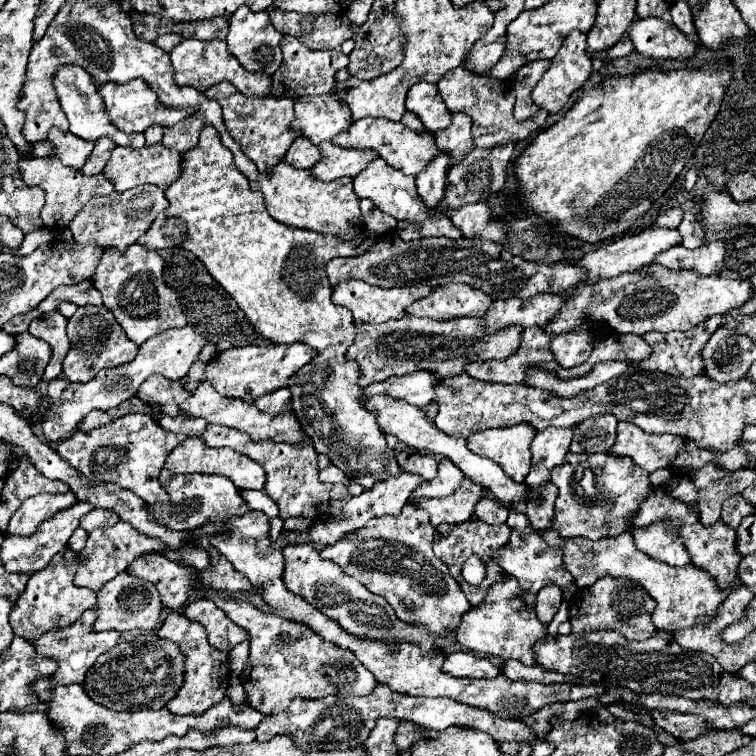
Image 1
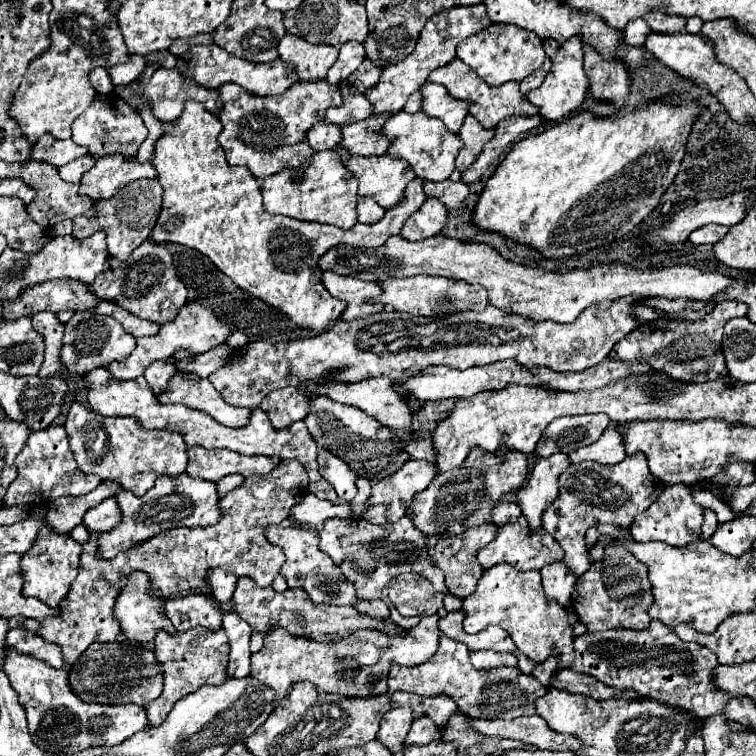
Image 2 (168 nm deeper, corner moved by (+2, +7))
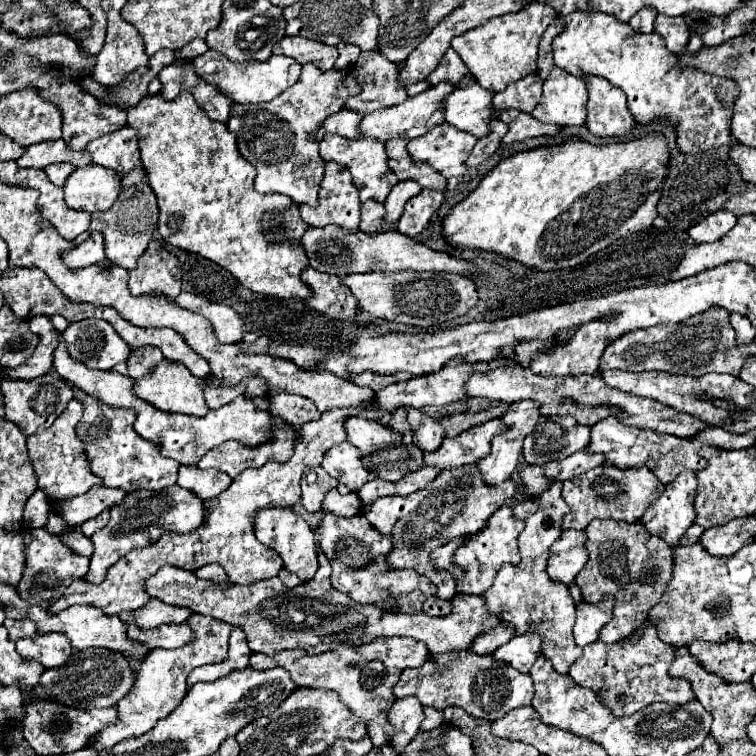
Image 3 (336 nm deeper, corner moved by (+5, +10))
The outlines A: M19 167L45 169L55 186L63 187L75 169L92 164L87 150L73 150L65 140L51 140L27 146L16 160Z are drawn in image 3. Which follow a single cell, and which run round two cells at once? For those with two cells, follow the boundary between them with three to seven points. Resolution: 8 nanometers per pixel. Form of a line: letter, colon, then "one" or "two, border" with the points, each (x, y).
A: two, border (44, 168), (58, 161), (68, 161), (76, 168)

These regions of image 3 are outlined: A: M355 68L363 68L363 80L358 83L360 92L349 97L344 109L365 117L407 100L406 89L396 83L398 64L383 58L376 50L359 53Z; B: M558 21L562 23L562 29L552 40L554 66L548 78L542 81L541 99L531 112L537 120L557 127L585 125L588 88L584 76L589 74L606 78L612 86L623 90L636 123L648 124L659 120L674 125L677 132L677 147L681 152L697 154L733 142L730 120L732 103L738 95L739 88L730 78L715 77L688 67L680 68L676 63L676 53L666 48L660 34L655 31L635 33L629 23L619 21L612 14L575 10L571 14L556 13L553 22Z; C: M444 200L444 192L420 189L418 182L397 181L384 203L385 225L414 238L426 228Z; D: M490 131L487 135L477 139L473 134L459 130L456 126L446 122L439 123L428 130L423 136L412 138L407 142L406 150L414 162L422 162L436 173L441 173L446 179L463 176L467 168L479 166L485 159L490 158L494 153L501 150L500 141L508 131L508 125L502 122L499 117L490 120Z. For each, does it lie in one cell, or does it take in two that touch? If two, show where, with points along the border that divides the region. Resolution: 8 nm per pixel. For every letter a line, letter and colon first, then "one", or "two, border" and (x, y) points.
A: one
B: two, border (554, 65), (556, 64), (583, 78)
C: two, border (420, 189), (405, 204), (398, 218), (396, 228)
D: two, border (478, 139), (467, 154), (465, 161), (467, 167)

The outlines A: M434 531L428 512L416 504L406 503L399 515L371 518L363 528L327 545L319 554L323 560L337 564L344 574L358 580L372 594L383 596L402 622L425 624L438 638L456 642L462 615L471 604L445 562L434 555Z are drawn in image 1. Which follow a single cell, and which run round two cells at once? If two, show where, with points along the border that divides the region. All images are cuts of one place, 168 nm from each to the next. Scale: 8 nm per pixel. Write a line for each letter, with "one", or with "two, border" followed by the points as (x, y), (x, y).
A: one

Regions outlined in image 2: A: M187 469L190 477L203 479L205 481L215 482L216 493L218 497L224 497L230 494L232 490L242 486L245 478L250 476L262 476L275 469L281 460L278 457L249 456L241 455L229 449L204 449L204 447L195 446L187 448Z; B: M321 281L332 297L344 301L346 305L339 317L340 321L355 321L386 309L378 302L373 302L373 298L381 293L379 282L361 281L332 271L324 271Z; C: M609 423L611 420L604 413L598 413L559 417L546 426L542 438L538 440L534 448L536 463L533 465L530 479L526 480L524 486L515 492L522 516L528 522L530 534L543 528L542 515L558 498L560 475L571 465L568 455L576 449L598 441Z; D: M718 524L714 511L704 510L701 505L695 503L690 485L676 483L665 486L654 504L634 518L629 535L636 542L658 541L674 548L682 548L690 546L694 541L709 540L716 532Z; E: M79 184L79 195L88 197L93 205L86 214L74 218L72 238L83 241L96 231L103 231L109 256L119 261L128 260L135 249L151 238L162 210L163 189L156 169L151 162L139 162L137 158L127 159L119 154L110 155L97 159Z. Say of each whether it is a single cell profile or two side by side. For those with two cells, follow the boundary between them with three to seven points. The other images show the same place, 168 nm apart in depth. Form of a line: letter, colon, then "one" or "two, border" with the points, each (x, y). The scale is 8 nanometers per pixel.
A: two, border (245, 477), (236, 473), (230, 473), (214, 481)
B: one
C: two, border (567, 455), (562, 452), (556, 452), (546, 457), (536, 458)
D: two, border (705, 510), (699, 530), (698, 536), (700, 539)
E: two, border (156, 178), (137, 178), (126, 184), (111, 197), (100, 199), (93, 203)

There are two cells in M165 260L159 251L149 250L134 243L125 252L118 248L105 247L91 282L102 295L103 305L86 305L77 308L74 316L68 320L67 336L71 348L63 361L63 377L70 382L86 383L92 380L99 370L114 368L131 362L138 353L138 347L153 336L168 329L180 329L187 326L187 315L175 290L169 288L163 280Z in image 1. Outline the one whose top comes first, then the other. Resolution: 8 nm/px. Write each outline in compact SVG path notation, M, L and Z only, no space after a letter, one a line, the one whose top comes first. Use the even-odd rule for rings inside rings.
M134 243L125 252L120 252L118 248L105 247L98 266L96 266L96 271L92 275L91 282L102 295L103 305L112 310L117 324L120 324L128 339L132 340L136 347L142 346L146 340L168 329L180 329L187 326L187 315L183 311L181 301L179 301L175 290L164 283L162 274L164 264L165 260L159 255L159 251L149 250L141 244Z
M86 305L77 308L74 316L68 320L67 336L71 348L63 361L62 376L74 383L89 382L99 370L131 362L138 353L136 344L128 339L124 329L117 324L112 310L105 305Z

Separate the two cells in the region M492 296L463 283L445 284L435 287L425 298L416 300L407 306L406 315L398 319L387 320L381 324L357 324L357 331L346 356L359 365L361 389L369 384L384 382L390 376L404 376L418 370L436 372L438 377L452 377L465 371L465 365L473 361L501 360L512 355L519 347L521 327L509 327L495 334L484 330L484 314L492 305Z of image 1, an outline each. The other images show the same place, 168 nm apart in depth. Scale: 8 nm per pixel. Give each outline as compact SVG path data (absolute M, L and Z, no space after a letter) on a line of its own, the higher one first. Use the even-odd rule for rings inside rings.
M452 283L435 287L431 294L407 306L406 313L441 321L463 317L483 319L492 303L489 294L468 284Z
M407 314L398 319L387 320L381 324L357 324L357 331L352 345L348 348L346 356L355 360L359 365L361 375L359 385L361 389L369 384L384 382L390 376L404 376L418 370L436 372L438 377L452 377L465 371L465 365L473 361L501 360L512 355L519 347L521 327L509 327L495 334L487 334L484 330L484 320L478 318L453 318L441 321L432 318L416 317Z

